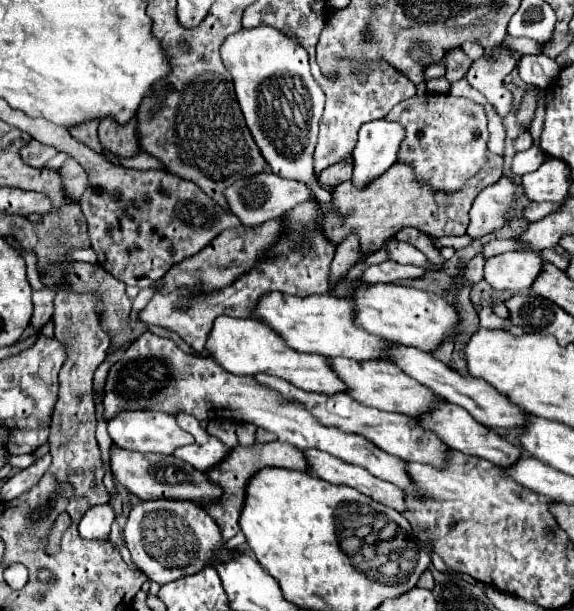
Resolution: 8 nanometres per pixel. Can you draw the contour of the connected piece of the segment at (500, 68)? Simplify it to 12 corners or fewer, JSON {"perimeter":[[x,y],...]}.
{"perimeter":[[504,49],[492,65],[474,61],[466,81],[478,89],[504,117],[512,107],[512,93],[502,79],[516,67]]}

